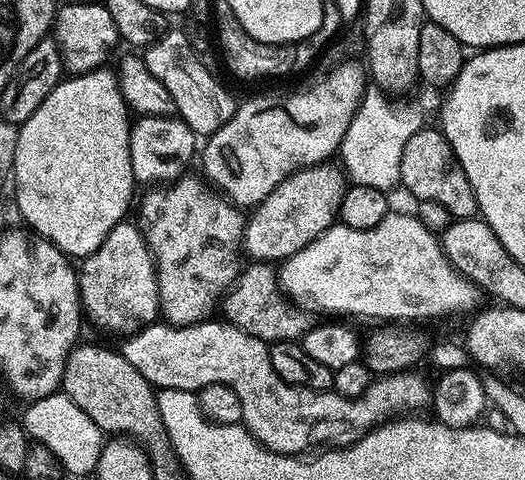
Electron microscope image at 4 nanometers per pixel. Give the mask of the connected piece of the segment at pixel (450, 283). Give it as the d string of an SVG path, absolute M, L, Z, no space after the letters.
M390 213L375 227L348 228L336 223L294 256L286 258L278 271L279 288L303 312L320 311L326 315L358 315L374 319L432 319L446 313L462 313L482 299L478 286L460 276L442 251L439 238L417 216Z

